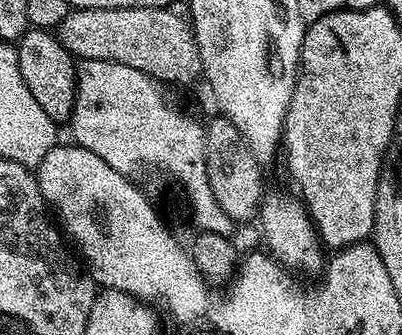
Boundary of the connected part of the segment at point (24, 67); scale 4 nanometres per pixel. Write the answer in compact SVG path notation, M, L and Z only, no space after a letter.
M30 28L17 41L18 65L20 78L24 78L24 86L32 90L32 98L43 108L44 114L56 122L69 121L76 102L77 74L76 60L71 56L53 31L45 28Z

